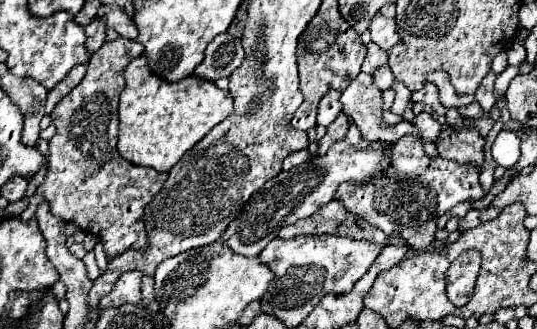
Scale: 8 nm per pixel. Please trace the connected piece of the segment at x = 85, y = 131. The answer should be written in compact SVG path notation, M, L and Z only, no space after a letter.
M116 38L114 42L104 42L102 48L90 58L88 74L84 80L56 106L52 112L52 124L56 126L56 136L50 140L50 168L46 180L38 186L36 194L30 198L30 204L38 206L42 200L50 202L52 214L74 222L80 230L96 234L104 242L106 258L112 260L124 250L146 250L148 234L144 230L144 208L160 192L168 174L160 174L152 168L138 168L128 160L120 158L116 150L118 142L118 96L124 90L124 70L126 66L144 52L144 46L134 40Z

